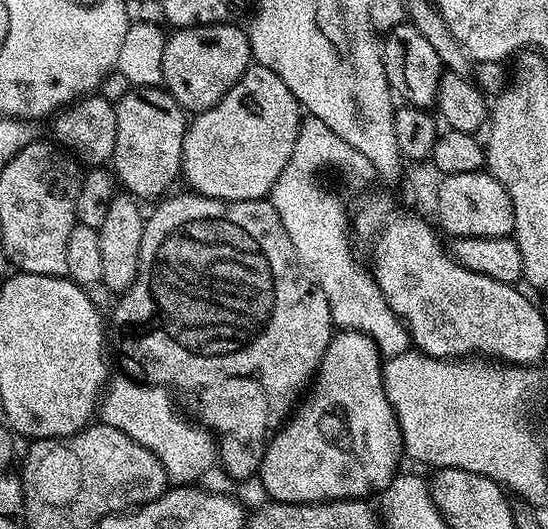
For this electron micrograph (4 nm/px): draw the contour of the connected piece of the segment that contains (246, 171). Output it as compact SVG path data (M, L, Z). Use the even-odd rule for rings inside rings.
M250 63L241 80L223 94L223 98L206 112L198 112L188 121L183 138L181 176L199 196L210 196L216 200L263 200L275 186L283 166L291 162L291 150L299 138L303 109L295 94L287 90L287 82L279 78L267 66Z

